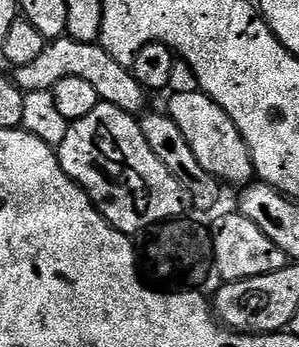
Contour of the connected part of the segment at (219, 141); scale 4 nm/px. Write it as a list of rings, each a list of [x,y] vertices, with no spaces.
[[[201,90],[170,94],[168,100],[170,100],[169,116],[176,124],[176,128],[184,132],[184,140],[192,144],[192,152],[196,152],[196,160],[200,160],[200,168],[204,168],[204,172],[208,172],[223,184],[231,184],[230,182],[246,184],[255,177],[248,144],[244,136],[240,136],[236,124],[224,112],[224,108],[220,108],[220,104],[213,102]]]

